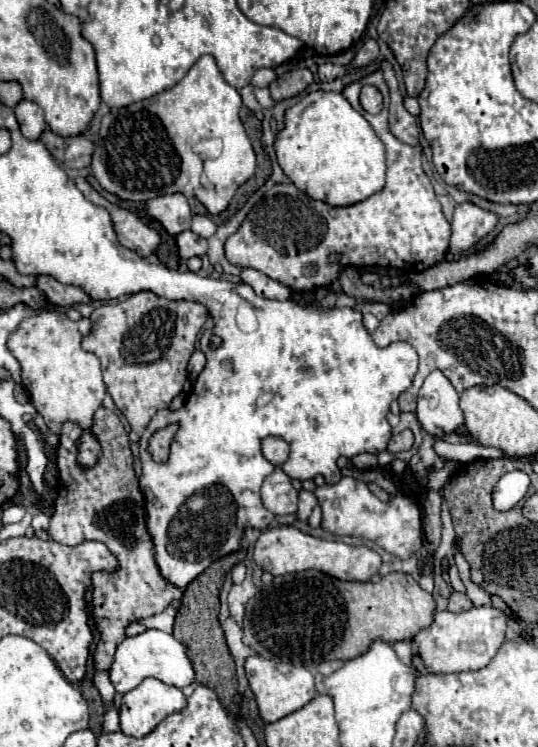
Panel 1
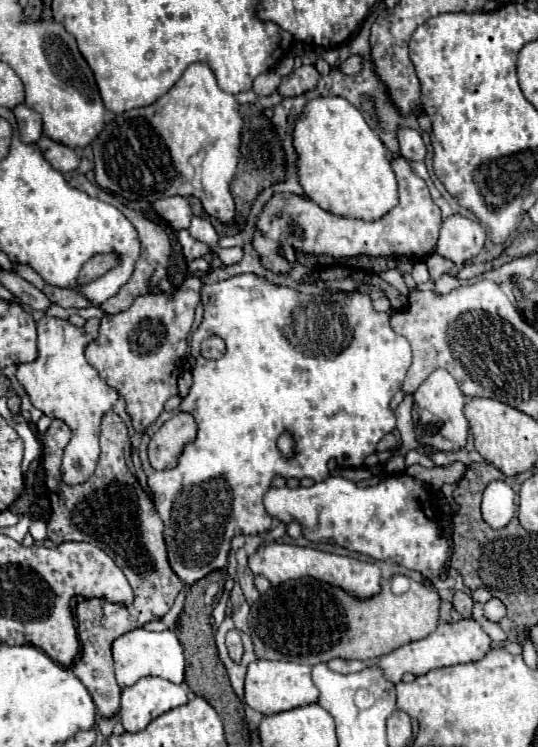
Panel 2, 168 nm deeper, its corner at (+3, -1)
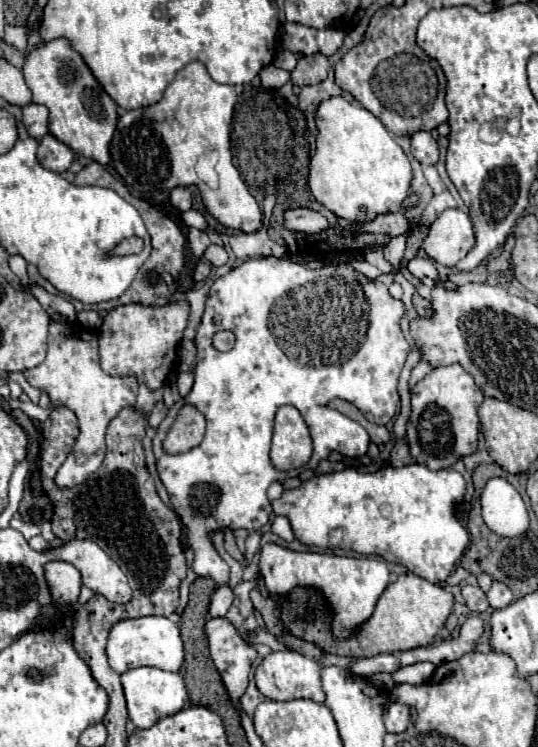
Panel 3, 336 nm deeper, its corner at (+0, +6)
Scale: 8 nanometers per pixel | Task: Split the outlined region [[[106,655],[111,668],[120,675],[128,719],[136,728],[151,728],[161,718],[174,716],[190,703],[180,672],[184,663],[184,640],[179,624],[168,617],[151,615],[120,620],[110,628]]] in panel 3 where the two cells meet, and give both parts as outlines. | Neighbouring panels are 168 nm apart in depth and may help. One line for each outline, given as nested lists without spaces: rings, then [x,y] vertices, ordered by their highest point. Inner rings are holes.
[[[154,615],[134,617],[120,620],[110,628],[106,655],[109,665],[119,675],[140,666],[177,672],[184,663],[184,640],[180,635],[179,624],[171,622],[168,617]]]
[[[152,666],[132,668],[120,675],[126,699],[128,719],[138,729],[151,728],[161,718],[174,716],[190,703],[188,689],[180,671],[169,672]]]

